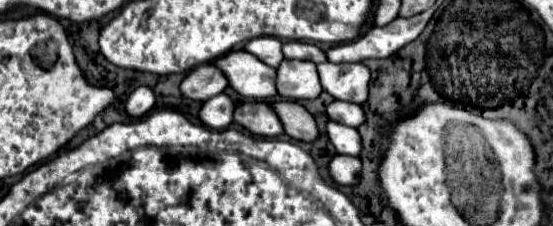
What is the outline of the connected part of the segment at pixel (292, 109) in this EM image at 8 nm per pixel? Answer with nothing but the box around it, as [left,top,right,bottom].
[273,100,319,142]

